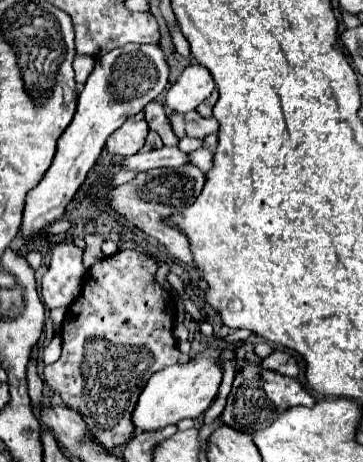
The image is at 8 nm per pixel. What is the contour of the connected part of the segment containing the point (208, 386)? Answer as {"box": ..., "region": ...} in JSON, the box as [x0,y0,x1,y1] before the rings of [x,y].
{"box":[134,357,222,431],"region":[[[192,357],[184,365],[172,365],[148,379],[138,405],[134,409],[134,425],[138,431],[156,431],[166,425],[176,425],[180,419],[196,419],[216,399],[222,383],[222,363],[212,357]]]}

